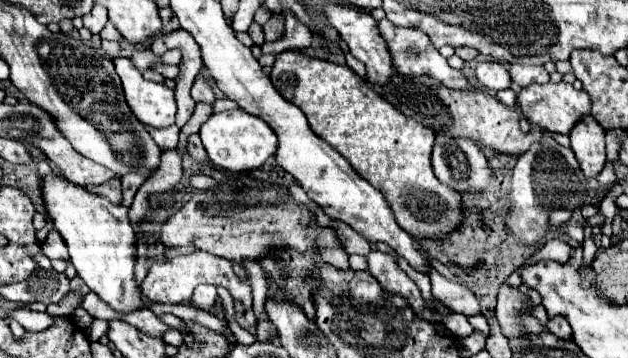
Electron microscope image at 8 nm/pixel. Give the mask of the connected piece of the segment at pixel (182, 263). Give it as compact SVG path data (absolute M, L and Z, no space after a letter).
M165 249L165 259L163 261L153 261L147 277L141 283L141 295L145 295L153 303L167 303L167 305L177 305L177 303L187 303L191 299L191 293L197 285L209 283L209 285L223 285L229 289L233 299L243 301L245 309L251 307L251 287L247 283L241 283L241 279L233 273L231 263L213 257L211 253L205 251L193 251L193 253L177 253L177 249Z

